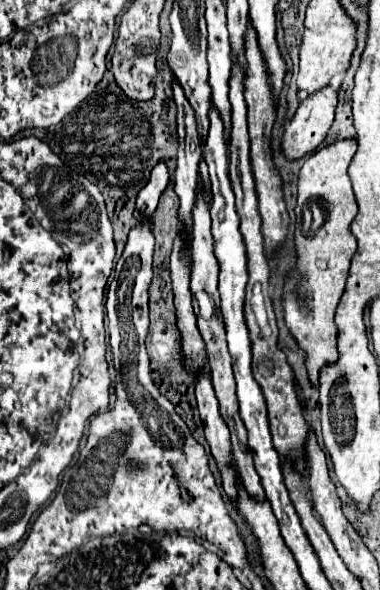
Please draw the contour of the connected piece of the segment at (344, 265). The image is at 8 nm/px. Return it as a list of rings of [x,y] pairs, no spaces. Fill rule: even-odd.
[[[344,139],[332,145],[326,145],[312,153],[300,173],[298,173],[298,203],[296,203],[296,231],[294,231],[294,249],[296,249],[296,299],[292,281],[284,291],[284,321],[296,339],[298,347],[306,353],[306,369],[310,383],[318,387],[320,369],[338,361],[336,335],[338,327],[334,323],[334,309],[344,293],[344,283],[350,269],[350,259],[356,251],[356,237],[350,231],[350,223],[358,213],[354,191],[348,177],[348,165],[356,153],[356,141]],[[308,205],[320,205],[326,211],[324,223],[314,231],[308,229],[304,221],[304,209]]]

